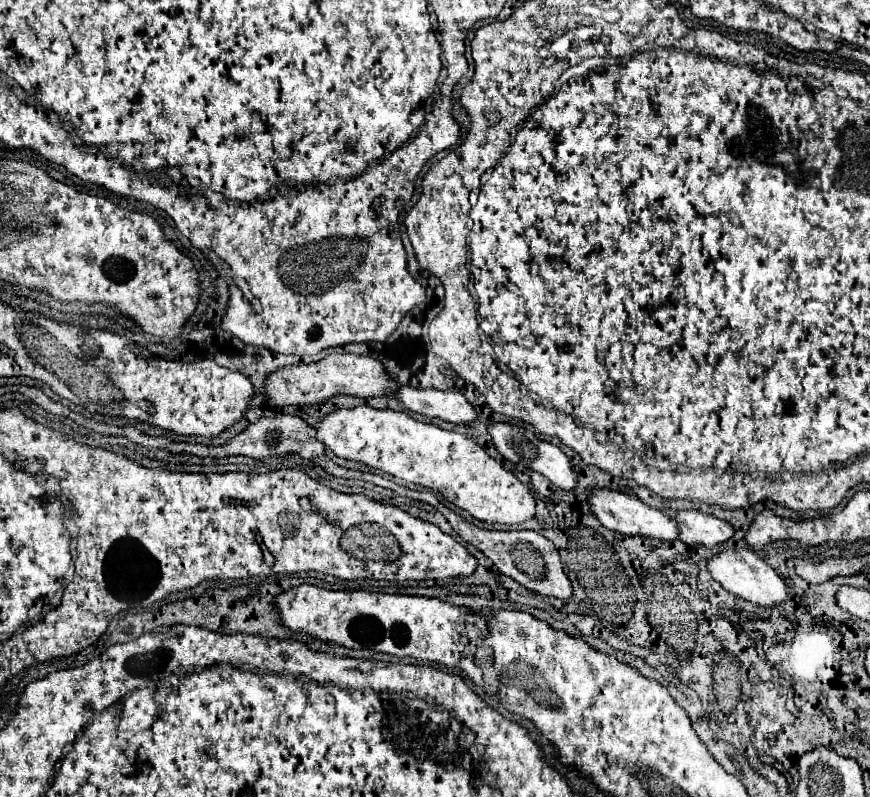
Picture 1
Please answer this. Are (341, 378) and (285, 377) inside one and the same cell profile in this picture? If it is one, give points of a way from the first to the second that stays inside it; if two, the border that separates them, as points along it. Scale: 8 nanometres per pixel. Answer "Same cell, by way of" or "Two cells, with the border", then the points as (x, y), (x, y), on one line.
Same cell, by way of (313, 377)

